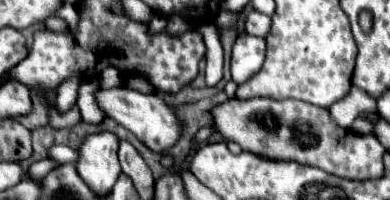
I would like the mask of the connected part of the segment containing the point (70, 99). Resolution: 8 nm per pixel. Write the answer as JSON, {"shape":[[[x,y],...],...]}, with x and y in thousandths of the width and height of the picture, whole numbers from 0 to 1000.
{"shape":[[[185,380],[146,440],[144,530],[154,560],[169,560],[195,515],[208,405],[203,390],[203,380]]]}

